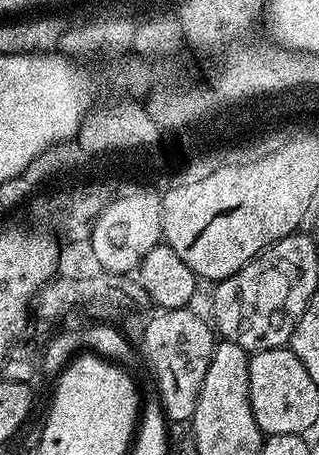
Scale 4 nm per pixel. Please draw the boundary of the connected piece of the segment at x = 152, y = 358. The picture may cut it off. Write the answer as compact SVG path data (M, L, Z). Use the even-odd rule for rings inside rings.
M183 308L181 310L162 310L158 312L158 315L154 319L145 323L146 331L143 334L142 345L140 347L141 353L146 353L146 362L154 369L154 378L158 381L158 391L156 391L157 397L161 399L162 409L165 411L165 415L170 422L190 422L194 417L194 409L196 408L196 400L200 396L200 384L204 384L204 372L208 372L208 364L212 360L212 352L216 345L216 334L212 329L211 323L206 322L198 314L193 314L193 309Z

